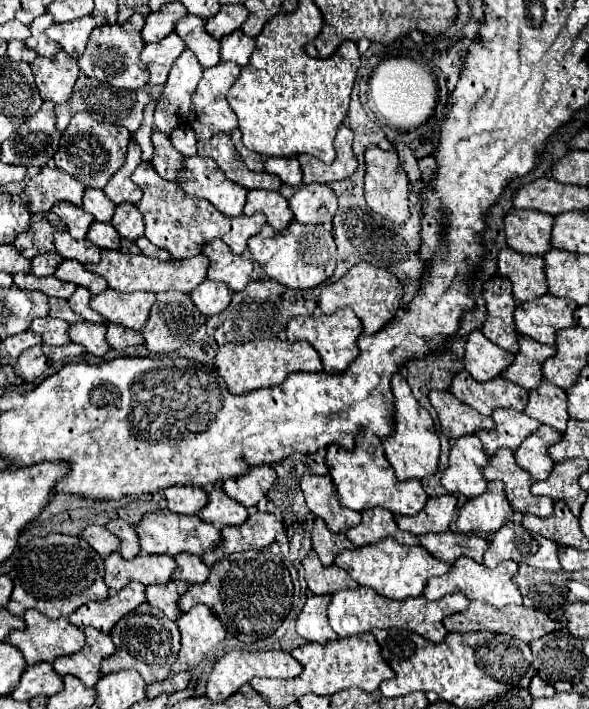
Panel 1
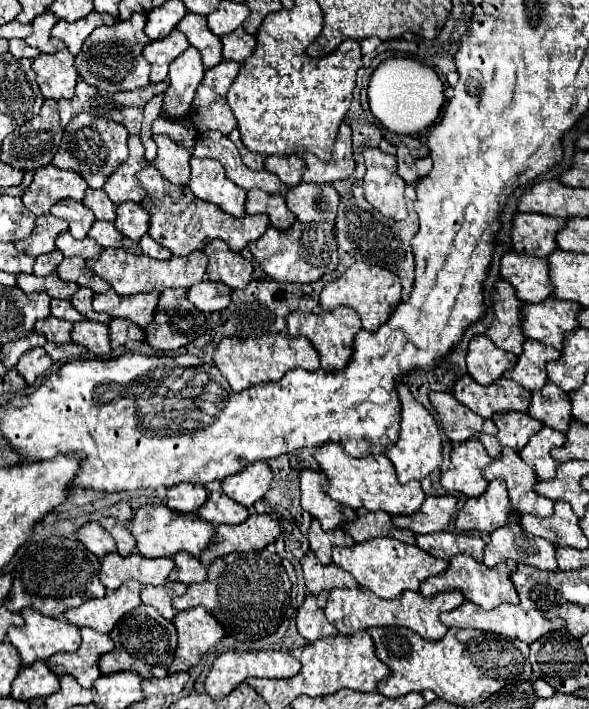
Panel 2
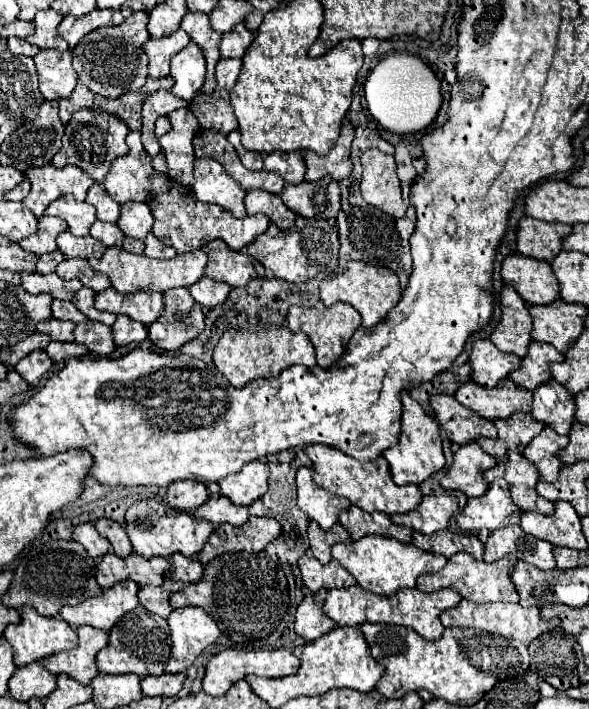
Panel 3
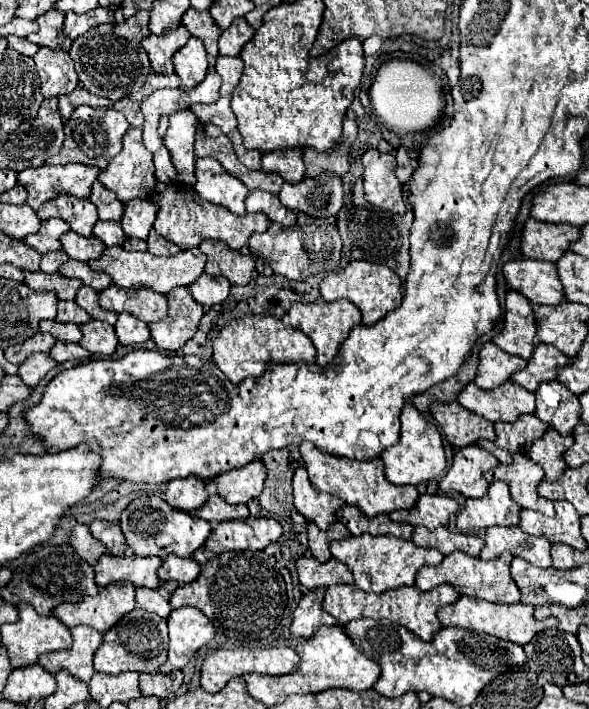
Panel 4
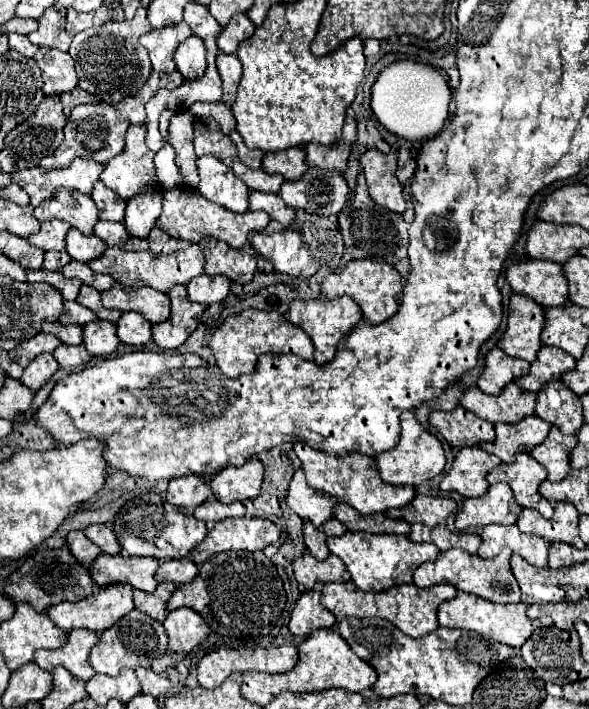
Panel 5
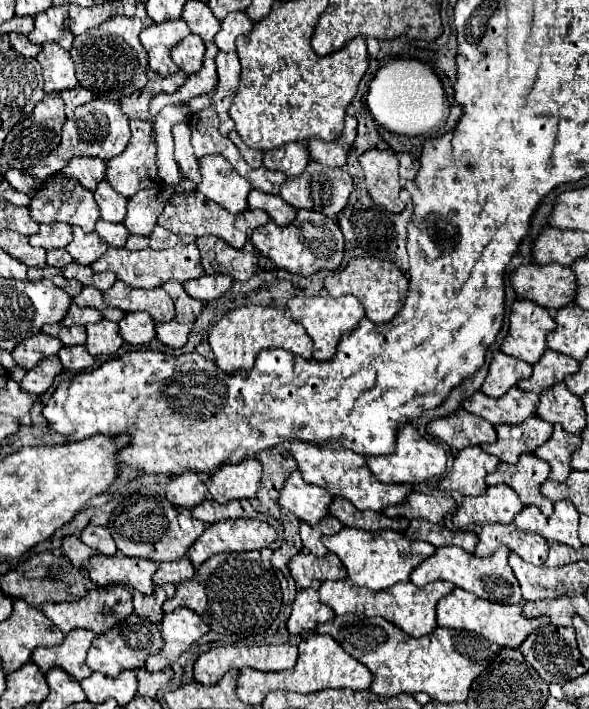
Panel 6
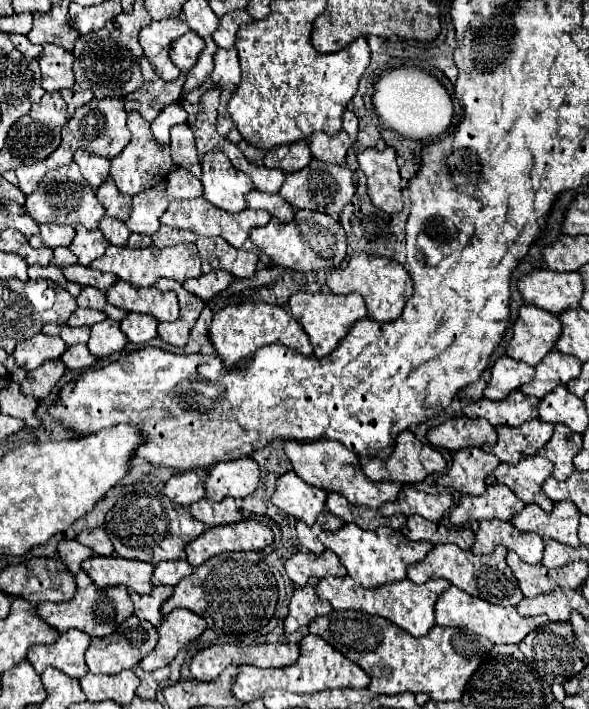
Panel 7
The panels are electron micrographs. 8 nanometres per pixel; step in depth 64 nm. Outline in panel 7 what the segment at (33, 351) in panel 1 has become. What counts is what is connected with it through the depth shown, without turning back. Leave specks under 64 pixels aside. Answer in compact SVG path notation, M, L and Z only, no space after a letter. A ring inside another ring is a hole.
M62 360L44 362L32 374L28 374L28 378L22 382L22 392L26 396L34 396L38 400L44 400L52 392L52 388L56 386L56 382L64 376L64 370L66 370L66 366Z

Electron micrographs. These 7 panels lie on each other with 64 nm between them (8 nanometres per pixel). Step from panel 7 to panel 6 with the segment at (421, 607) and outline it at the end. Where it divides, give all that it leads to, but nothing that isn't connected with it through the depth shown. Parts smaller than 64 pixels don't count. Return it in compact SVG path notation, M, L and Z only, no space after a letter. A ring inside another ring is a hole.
M344 578L344 580L322 582L318 594L320 594L320 602L328 604L336 614L356 612L356 614L366 614L366 616L382 616L382 618L390 620L392 624L396 624L406 634L410 634L412 638L420 638L436 628L436 604L440 598L444 598L452 590L454 590L452 582L432 582L422 588L414 586L412 582L400 582L386 590L374 592L374 590L360 588L360 586L352 584L352 580Z

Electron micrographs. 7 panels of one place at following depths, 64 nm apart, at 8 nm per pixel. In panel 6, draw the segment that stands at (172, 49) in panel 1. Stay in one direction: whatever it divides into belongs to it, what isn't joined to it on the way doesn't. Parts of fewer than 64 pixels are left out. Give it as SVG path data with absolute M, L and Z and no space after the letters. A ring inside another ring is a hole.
M182 18L166 20L164 24L152 24L140 32L140 42L148 54L148 64L156 74L172 76L178 72L178 66L170 60L170 50L188 34L190 28Z

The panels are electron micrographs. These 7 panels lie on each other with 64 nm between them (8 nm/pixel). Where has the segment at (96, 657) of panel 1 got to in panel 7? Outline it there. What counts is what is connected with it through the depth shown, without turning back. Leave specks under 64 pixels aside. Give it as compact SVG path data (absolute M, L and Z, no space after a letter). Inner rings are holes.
M68 630L58 636L58 640L50 646L32 646L28 650L28 662L34 666L38 674L44 672L44 668L54 666L60 672L68 674L70 678L82 678L88 674L84 652L90 644L90 636L80 630Z

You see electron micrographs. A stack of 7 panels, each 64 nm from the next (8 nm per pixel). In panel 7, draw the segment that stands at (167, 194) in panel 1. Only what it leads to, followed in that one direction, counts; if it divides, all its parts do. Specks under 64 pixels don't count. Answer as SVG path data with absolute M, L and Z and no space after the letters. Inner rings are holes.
M194 198L194 200L174 200L170 202L168 210L162 214L160 222L166 224L166 226L172 226L172 228L184 228L184 230L192 230L196 232L198 236L220 236L224 238L230 246L236 246L236 248L242 248L242 244L246 242L248 238L248 232L256 226L264 226L268 224L270 220L270 214L264 212L264 210L242 210L242 212L236 212L236 214L230 214L222 208L216 208L214 204L210 204L206 198Z

